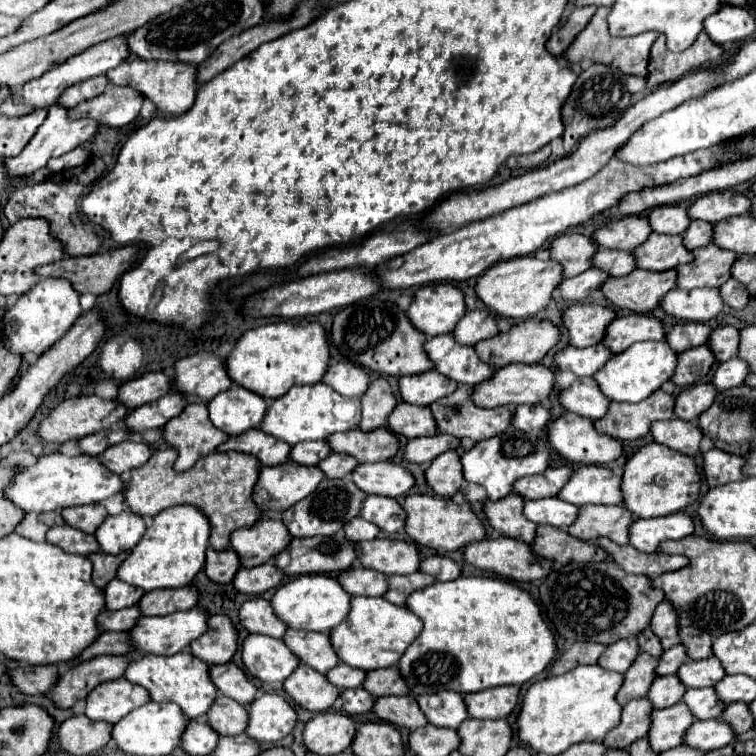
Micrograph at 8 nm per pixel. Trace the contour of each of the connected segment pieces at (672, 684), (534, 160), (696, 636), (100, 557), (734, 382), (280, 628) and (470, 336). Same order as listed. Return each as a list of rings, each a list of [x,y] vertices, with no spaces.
[[[665,675],[665,677],[653,679],[647,699],[651,701],[655,709],[663,709],[663,707],[679,703],[683,693],[685,693],[685,687],[681,685],[681,681],[675,675]]]
[[[545,145],[541,147],[537,153],[529,153],[529,155],[519,155],[517,157],[517,165],[523,169],[535,169],[539,165],[543,165],[547,161],[547,157],[551,155],[551,147]]]
[[[683,627],[679,629],[679,637],[691,659],[705,659],[711,655],[711,637],[707,633],[701,633],[695,627]]]
[[[93,553],[89,555],[89,561],[93,563],[93,583],[103,589],[111,579],[115,579],[115,571],[125,561],[127,553],[119,555],[107,555],[107,553]]]
[[[733,357],[733,359],[729,359],[729,361],[717,365],[715,375],[711,377],[711,383],[713,383],[713,387],[715,387],[717,391],[725,391],[725,389],[743,385],[747,373],[749,373],[747,363],[745,363],[745,361],[739,361],[737,357]]]
[[[263,597],[249,599],[241,605],[239,609],[239,625],[247,629],[249,633],[259,633],[259,635],[269,635],[269,637],[283,637],[287,627],[275,617],[269,601]]]
[[[467,311],[453,329],[453,339],[461,345],[475,345],[477,341],[491,339],[499,333],[497,319],[489,311]]]

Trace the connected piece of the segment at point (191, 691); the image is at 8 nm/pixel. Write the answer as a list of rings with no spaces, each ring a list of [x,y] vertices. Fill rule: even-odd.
[[[181,651],[181,653],[175,653],[171,657],[151,657],[151,655],[147,655],[147,657],[131,663],[125,669],[123,677],[131,683],[143,685],[149,691],[151,701],[177,703],[181,707],[181,711],[185,713],[185,717],[189,717],[189,719],[205,715],[207,709],[211,707],[211,703],[217,697],[217,689],[209,679],[209,665],[203,663],[201,659],[193,657],[189,651]]]

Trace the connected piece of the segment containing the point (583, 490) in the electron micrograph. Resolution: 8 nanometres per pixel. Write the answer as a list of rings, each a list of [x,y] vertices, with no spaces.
[[[583,465],[573,471],[573,477],[565,483],[559,499],[573,503],[577,507],[597,503],[597,505],[621,505],[621,477],[613,475],[607,467]]]

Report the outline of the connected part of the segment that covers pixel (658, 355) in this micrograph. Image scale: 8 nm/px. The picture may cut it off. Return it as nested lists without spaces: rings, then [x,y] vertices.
[[[643,341],[637,345],[631,345],[619,355],[613,355],[603,369],[599,369],[593,379],[599,383],[601,393],[609,401],[619,403],[639,403],[645,397],[649,397],[653,391],[657,391],[665,381],[669,381],[673,369],[677,363],[677,355],[667,347],[665,341]]]

